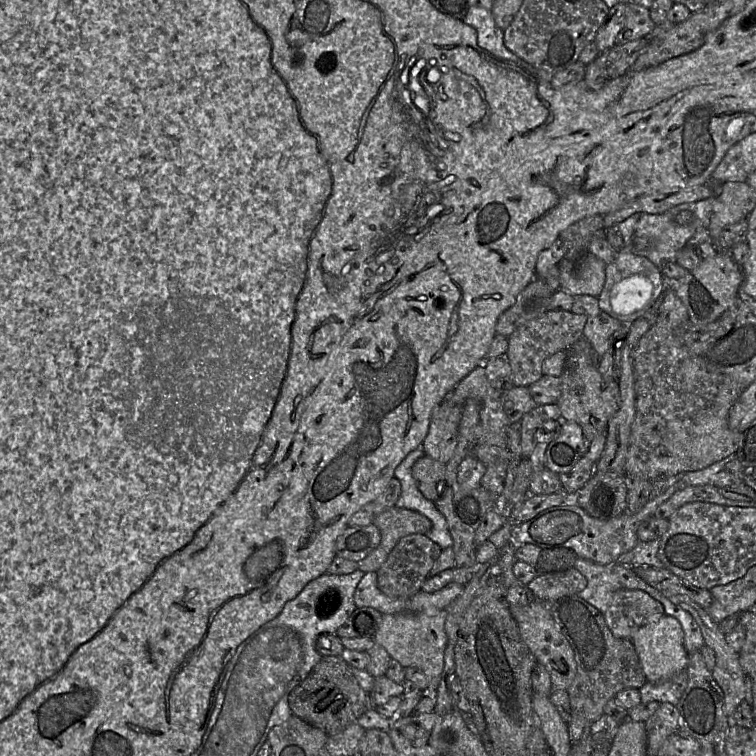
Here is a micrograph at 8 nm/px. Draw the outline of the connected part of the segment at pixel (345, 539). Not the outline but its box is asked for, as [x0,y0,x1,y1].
[336,526,381,562]

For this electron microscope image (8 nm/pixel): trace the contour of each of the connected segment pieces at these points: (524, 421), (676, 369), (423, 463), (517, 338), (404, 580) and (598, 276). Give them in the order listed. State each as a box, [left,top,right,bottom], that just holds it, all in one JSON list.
[[519,404,561,458],[625,287,741,480],[412,455,446,502],[506,310,588,387],[376,534,441,599],[558,253,605,298]]

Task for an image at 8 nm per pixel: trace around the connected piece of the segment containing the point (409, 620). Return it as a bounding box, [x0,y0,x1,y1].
[373,610,447,694]

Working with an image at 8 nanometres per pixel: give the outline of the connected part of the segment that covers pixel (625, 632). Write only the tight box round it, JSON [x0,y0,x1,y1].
[604,589,663,640]

